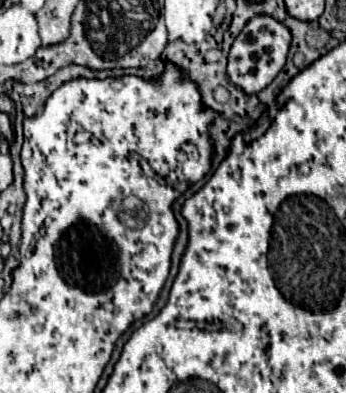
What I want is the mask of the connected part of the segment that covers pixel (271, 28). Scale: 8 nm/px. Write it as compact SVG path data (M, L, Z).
M255 15L253 19L249 19L249 23L237 35L229 51L227 75L231 83L245 93L259 93L261 89L265 89L283 69L289 53L289 43L291 31L283 23L277 23L277 19L273 19L271 15Z

